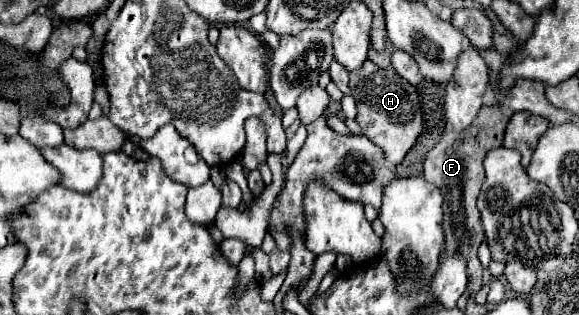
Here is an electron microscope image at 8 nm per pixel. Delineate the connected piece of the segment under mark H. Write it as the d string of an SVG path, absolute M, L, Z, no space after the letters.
M365 61L361 69L349 73L351 95L357 103L357 125L361 127L363 135L369 137L377 147L383 149L385 159L391 165L399 165L407 151L415 145L421 129L423 119L419 113L419 95L417 89L407 83L403 77L395 73L391 67L379 67L373 61Z

